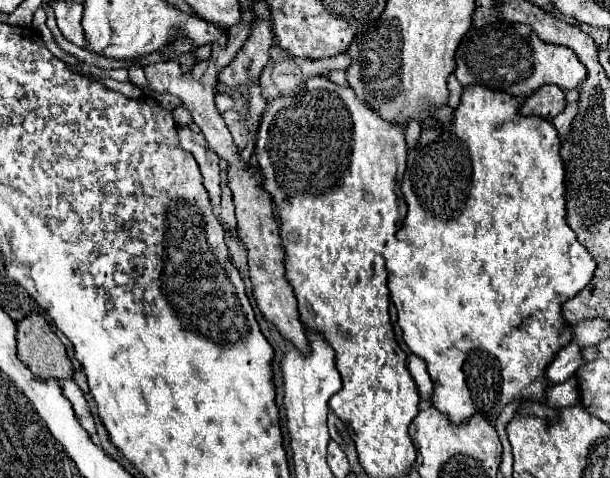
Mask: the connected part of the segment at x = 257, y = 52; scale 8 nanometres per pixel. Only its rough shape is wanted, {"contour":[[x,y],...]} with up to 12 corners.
{"contour":[[258,18],[238,56],[220,72],[226,86],[252,86],[268,64],[270,22]]}

